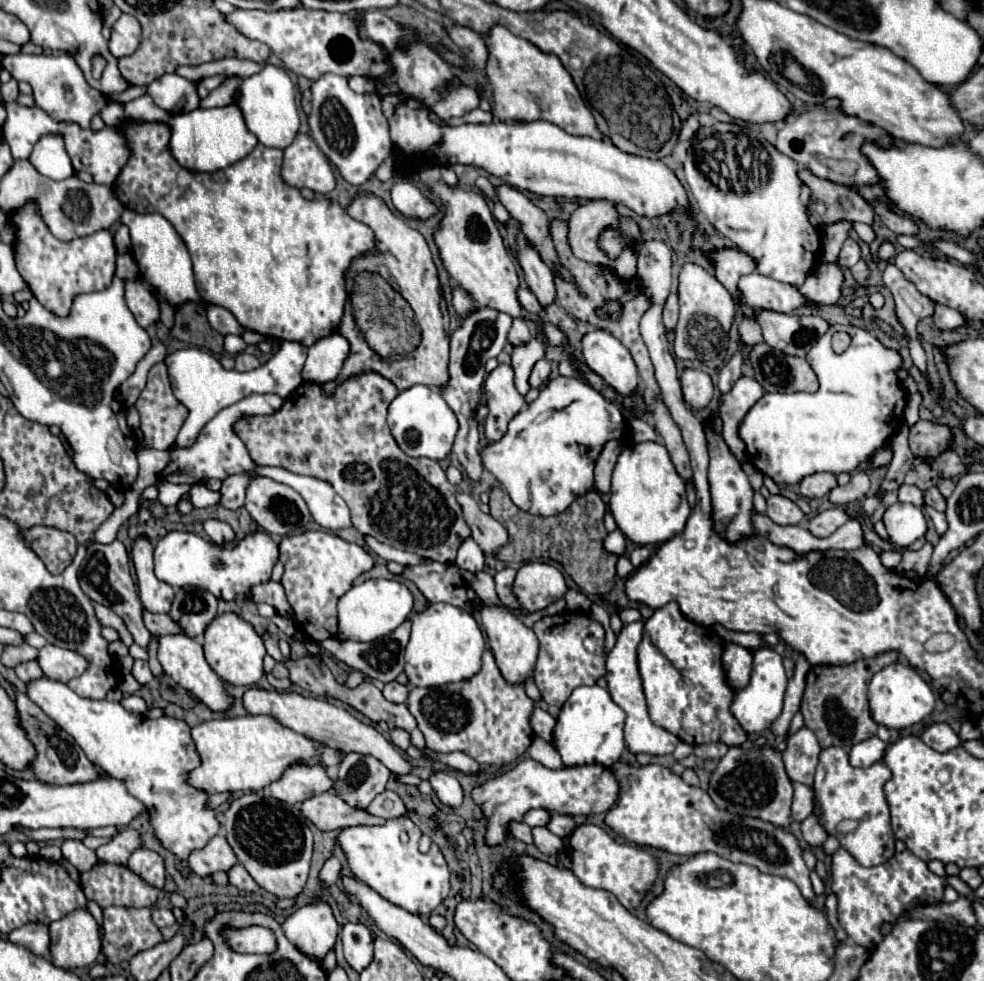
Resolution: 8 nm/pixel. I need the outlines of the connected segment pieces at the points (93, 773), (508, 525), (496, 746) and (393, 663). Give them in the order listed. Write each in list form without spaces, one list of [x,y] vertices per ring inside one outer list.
[[[15,689],[15,707],[17,707],[17,717],[19,717],[19,727],[25,731],[29,743],[37,751],[29,767],[41,783],[73,785],[73,783],[87,783],[99,777],[99,769],[81,753],[79,745],[75,745],[75,739],[69,733],[65,733],[49,715],[45,715],[25,693],[17,689]]]
[[[493,487],[489,497],[491,517],[509,531],[509,545],[497,553],[497,559],[501,559],[503,563],[527,563],[539,559],[557,561],[577,583],[577,587],[587,595],[607,593],[613,587],[617,557],[603,549],[603,539],[607,535],[603,527],[605,503],[597,491],[581,495],[569,509],[553,517],[535,517],[517,509],[501,487]]]
[[[491,651],[483,653],[481,671],[471,679],[441,687],[409,687],[407,699],[409,713],[415,717],[429,749],[441,753],[463,751],[479,763],[497,767],[513,763],[531,745],[529,709],[533,705],[523,683],[511,685],[503,679]]]
[[[405,621],[391,635],[387,635],[383,639],[377,639],[377,641],[371,641],[371,643],[343,641],[343,639],[331,637],[331,639],[321,641],[317,645],[323,645],[337,661],[343,661],[345,665],[349,665],[349,667],[353,667],[357,671],[363,671],[365,675],[369,675],[373,679],[379,679],[383,683],[389,683],[389,681],[393,681],[403,671],[403,651],[405,651],[405,647],[409,643],[409,629],[411,629],[411,623]]]

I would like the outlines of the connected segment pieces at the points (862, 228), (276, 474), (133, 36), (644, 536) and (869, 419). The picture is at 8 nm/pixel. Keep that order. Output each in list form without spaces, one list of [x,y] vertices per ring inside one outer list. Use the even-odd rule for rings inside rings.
[[[855,222],[852,223],[853,229],[857,232],[858,236],[865,243],[871,243],[875,239],[875,232],[870,225]]]
[[[257,467],[257,473],[263,477],[269,477],[277,483],[293,487],[307,503],[311,517],[327,531],[337,529],[349,529],[351,527],[351,515],[347,503],[335,493],[335,489],[315,477],[295,475],[281,467]]]
[[[121,15],[117,23],[111,27],[108,48],[113,57],[125,57],[135,53],[141,43],[141,25],[133,15]]]
[[[647,441],[647,443],[631,443],[623,449],[623,453],[617,459],[615,471],[613,471],[609,509],[615,517],[615,523],[621,529],[621,533],[637,545],[659,545],[659,543],[669,541],[671,537],[675,537],[677,533],[681,533],[685,529],[687,517],[691,513],[691,507],[685,497],[685,481],[675,471],[675,467],[669,459],[669,453],[663,445]]]
[[[833,325],[825,335],[817,339],[815,347],[807,353],[807,361],[817,363],[817,379],[821,385],[817,393],[765,393],[747,411],[745,419],[739,425],[739,437],[745,443],[747,457],[751,459],[753,467],[771,477],[779,487],[795,485],[803,477],[819,471],[829,471],[835,475],[855,471],[863,461],[867,461],[873,451],[877,451],[887,439],[891,439],[897,427],[903,423],[907,393],[895,377],[895,369],[901,367],[901,357],[897,351],[885,349],[869,331],[849,325]],[[837,331],[845,331],[851,335],[851,345],[841,355],[831,349],[831,335]]]

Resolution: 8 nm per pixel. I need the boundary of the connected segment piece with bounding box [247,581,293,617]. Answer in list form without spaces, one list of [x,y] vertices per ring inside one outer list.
[[[265,581],[265,583],[259,583],[255,587],[249,589],[247,597],[255,603],[269,603],[277,609],[277,613],[281,617],[291,617],[293,611],[289,609],[289,603],[285,599],[285,589],[281,583],[275,583],[275,581]]]

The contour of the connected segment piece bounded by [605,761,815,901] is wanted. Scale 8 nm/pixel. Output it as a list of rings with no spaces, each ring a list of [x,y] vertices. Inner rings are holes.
[[[619,761],[611,769],[619,779],[621,793],[617,805],[607,813],[605,823],[615,833],[637,845],[665,849],[677,855],[697,855],[711,851],[729,861],[753,865],[763,873],[787,877],[799,885],[805,899],[815,899],[809,881],[809,869],[803,861],[801,847],[793,833],[757,817],[743,817],[719,809],[707,791],[703,791],[701,787],[687,785],[679,775],[675,775],[667,767],[629,767]]]

